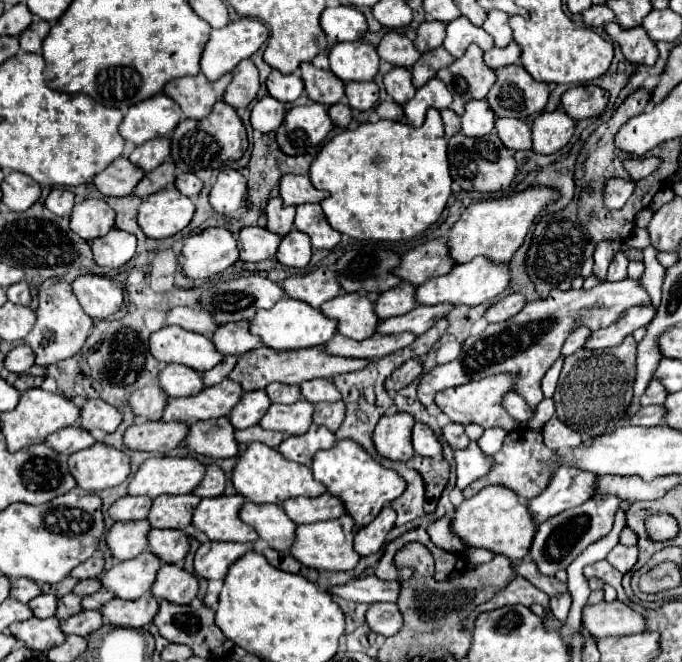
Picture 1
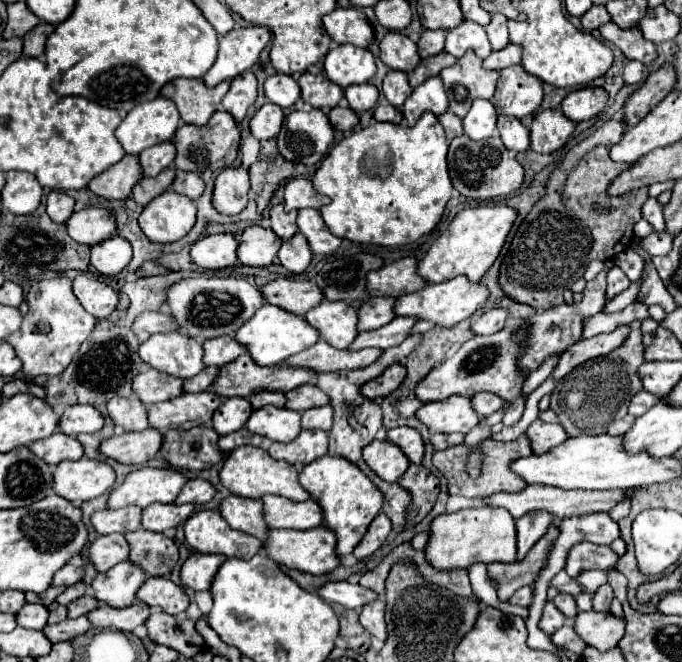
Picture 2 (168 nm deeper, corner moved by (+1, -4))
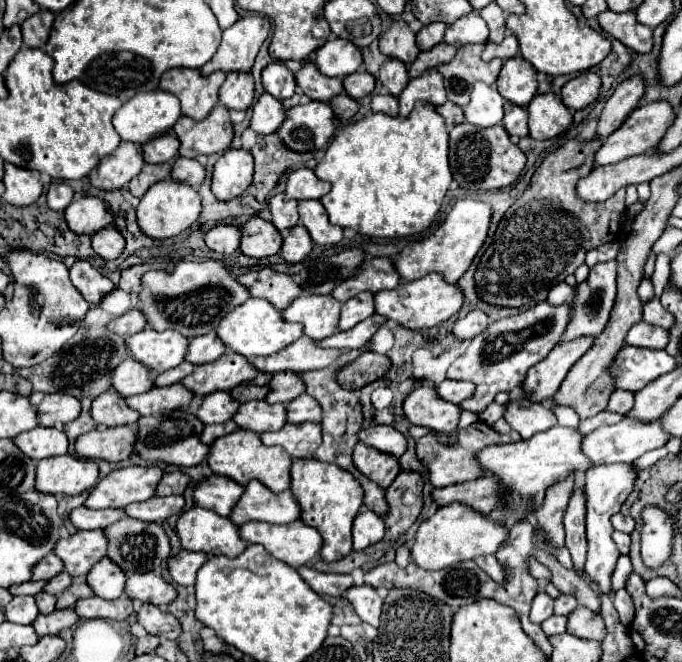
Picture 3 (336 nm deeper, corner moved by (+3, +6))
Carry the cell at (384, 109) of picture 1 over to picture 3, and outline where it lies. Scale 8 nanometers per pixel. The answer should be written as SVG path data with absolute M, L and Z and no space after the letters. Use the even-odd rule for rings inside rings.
M374 95L372 97L372 111L398 115L398 99L392 95Z

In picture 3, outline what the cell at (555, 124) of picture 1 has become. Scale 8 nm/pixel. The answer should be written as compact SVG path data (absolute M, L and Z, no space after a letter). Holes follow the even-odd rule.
M554 93L536 95L528 105L530 137L544 141L562 135L572 125L572 111L564 107L562 99Z

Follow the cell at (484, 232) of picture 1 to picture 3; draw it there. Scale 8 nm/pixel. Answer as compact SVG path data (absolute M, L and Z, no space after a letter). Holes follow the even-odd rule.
M474 199L458 201L454 205L454 209L448 213L446 221L430 237L426 237L424 241L418 241L414 245L408 245L394 259L398 273L406 281L414 281L414 279L420 279L432 271L440 271L444 275L444 279L456 283L468 271L468 267L472 265L480 247L484 245L484 241L488 237L490 221L492 221L492 207L488 203L474 201Z

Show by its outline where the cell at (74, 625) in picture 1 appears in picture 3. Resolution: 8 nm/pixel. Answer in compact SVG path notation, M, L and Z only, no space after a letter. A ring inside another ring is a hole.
M72 607L56 609L50 615L38 615L36 621L32 623L32 627L36 629L36 633L40 637L44 637L44 635L58 635L62 629L76 625L78 619L80 617L76 615L76 611Z

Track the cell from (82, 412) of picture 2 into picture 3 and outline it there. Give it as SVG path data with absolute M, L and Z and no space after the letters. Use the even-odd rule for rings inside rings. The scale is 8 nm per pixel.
M64 393L46 395L38 405L38 423L42 427L58 427L78 419L80 411L82 411L80 401L72 395Z

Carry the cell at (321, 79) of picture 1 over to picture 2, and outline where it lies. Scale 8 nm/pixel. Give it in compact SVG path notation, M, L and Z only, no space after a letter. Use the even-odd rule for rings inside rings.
M302 73L302 77L298 79L300 87L302 87L302 99L306 103L310 103L314 109L332 109L340 103L340 99L344 97L344 89L336 83L332 83L328 77L324 77L322 73Z

